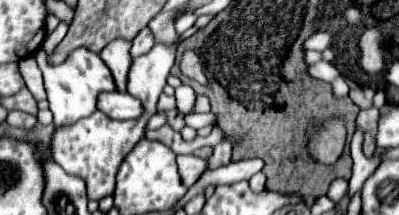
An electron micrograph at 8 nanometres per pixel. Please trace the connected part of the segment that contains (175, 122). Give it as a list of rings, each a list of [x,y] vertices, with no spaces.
[[[165,110],[163,114],[167,116],[167,124],[169,124],[173,130],[181,132],[181,130],[185,128],[185,118],[183,118],[183,114],[181,114],[179,110]]]

